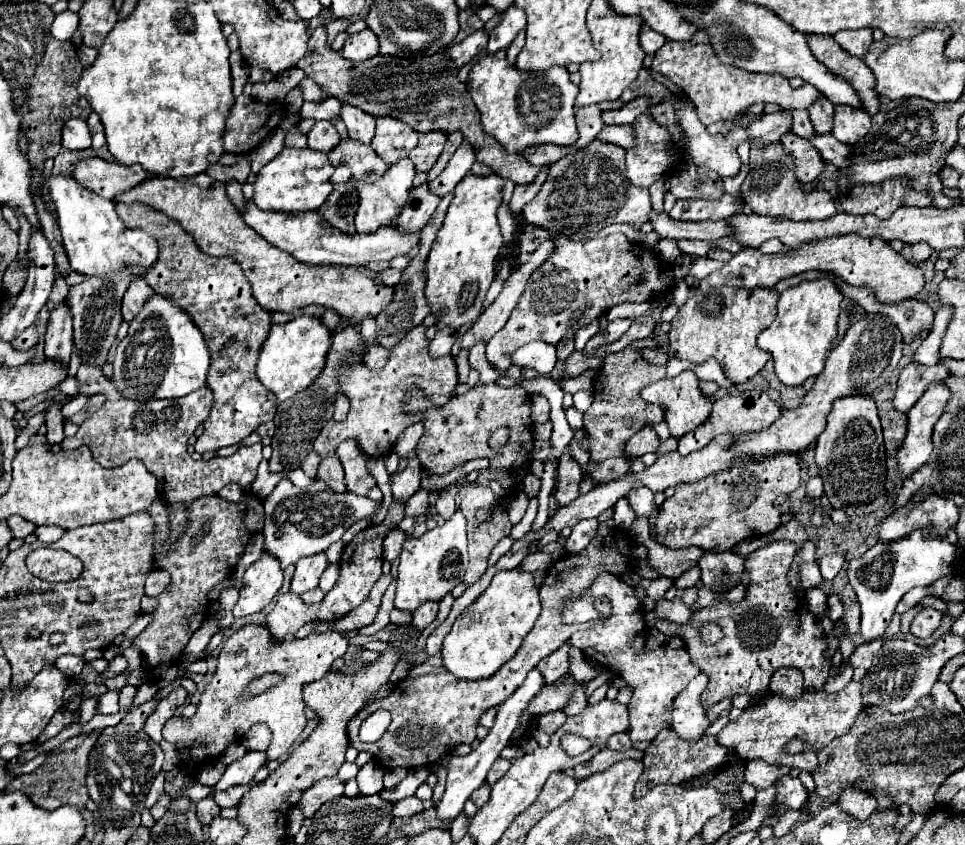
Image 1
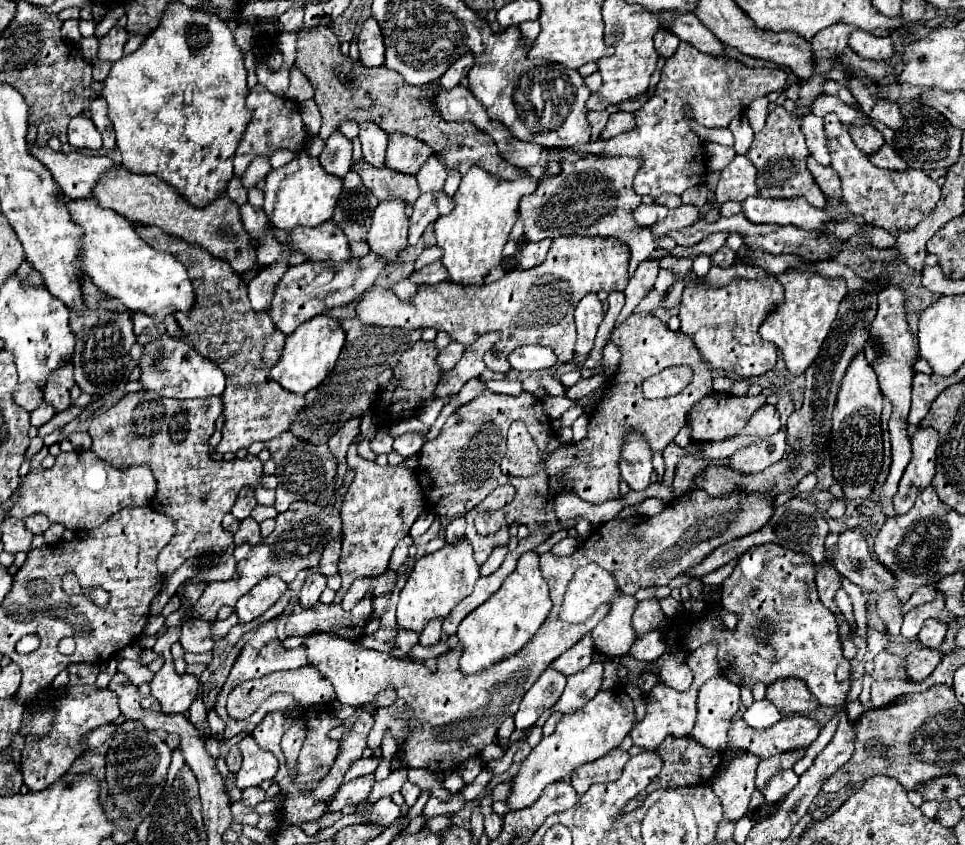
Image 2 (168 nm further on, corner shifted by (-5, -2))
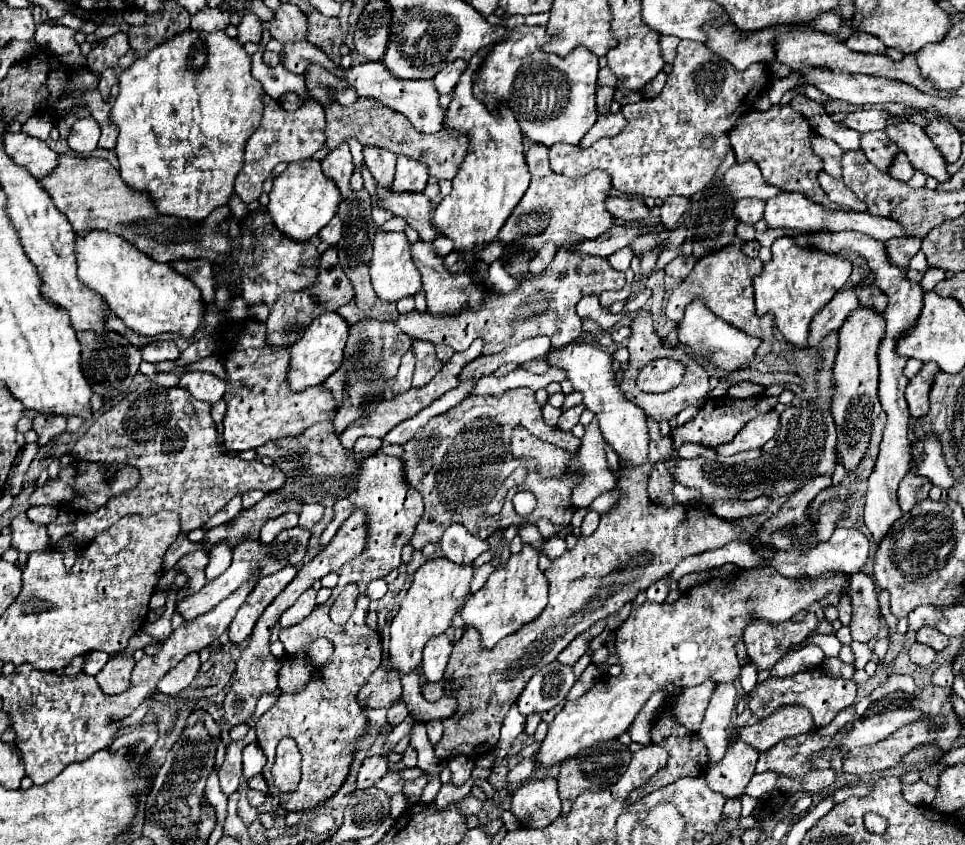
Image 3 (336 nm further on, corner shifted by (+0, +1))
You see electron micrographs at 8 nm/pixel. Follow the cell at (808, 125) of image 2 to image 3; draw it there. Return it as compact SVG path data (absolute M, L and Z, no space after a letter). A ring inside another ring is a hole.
M812 137L814 153L818 153L824 161L824 171L832 177L842 177L842 149L824 137Z

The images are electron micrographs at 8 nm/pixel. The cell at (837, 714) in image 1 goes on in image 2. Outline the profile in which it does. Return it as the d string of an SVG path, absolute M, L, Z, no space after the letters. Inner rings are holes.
M789 714L783 716L777 724L765 728L765 730L755 730L749 724L745 724L745 720L733 720L731 728L729 728L729 740L727 740L727 748L729 750L743 750L743 752L751 752L759 758L769 758L775 754L783 754L783 752L791 752L791 750L807 750L815 738L819 736L821 724L807 716L807 714Z

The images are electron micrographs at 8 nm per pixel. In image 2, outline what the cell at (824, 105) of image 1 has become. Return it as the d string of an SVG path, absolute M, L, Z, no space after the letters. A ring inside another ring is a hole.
M827 114L825 118L825 136L829 140L829 154L833 156L831 166L841 178L843 204L851 214L861 216L873 226L881 226L889 232L903 232L917 226L927 218L941 198L939 184L927 176L923 170L881 170L869 162L869 158L855 148L847 128L841 128L837 116Z

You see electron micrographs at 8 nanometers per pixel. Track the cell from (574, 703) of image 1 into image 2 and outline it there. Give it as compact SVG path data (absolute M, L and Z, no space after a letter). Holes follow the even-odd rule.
M593 662L579 674L569 676L565 692L551 710L561 714L581 710L595 696L595 692L601 686L601 680L603 680L603 662Z

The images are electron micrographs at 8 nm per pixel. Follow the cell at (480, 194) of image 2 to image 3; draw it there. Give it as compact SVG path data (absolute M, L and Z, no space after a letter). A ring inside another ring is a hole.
M482 49L482 53L476 53L470 59L468 69L460 77L454 97L446 109L444 129L452 131L454 135L468 137L470 145L464 163L452 179L452 191L436 207L432 219L436 229L450 237L456 243L456 251L462 251L464 255L482 251L488 241L496 237L530 183L530 173L524 161L524 135L520 133L514 113L508 109L508 105L500 105L500 109L488 109L484 101L472 95L476 69L480 69L488 51L490 49Z

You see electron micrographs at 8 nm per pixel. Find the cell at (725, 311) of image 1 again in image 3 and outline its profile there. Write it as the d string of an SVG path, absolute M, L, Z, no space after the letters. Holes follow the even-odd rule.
M734 239L732 243L728 243L724 249L702 257L694 269L690 271L690 275L678 283L668 299L666 305L666 317L672 321L680 321L684 317L684 307L696 299L702 297L708 305L708 309L718 315L720 319L724 319L726 323L754 335L762 339L762 345L758 349L758 359L762 359L764 355L770 353L772 349L772 325L774 325L774 317L772 315L764 315L758 317L756 315L756 307L754 307L754 287L752 287L752 277L758 275L762 271L762 261L760 259L752 259L748 255L742 253L740 249L740 241Z

